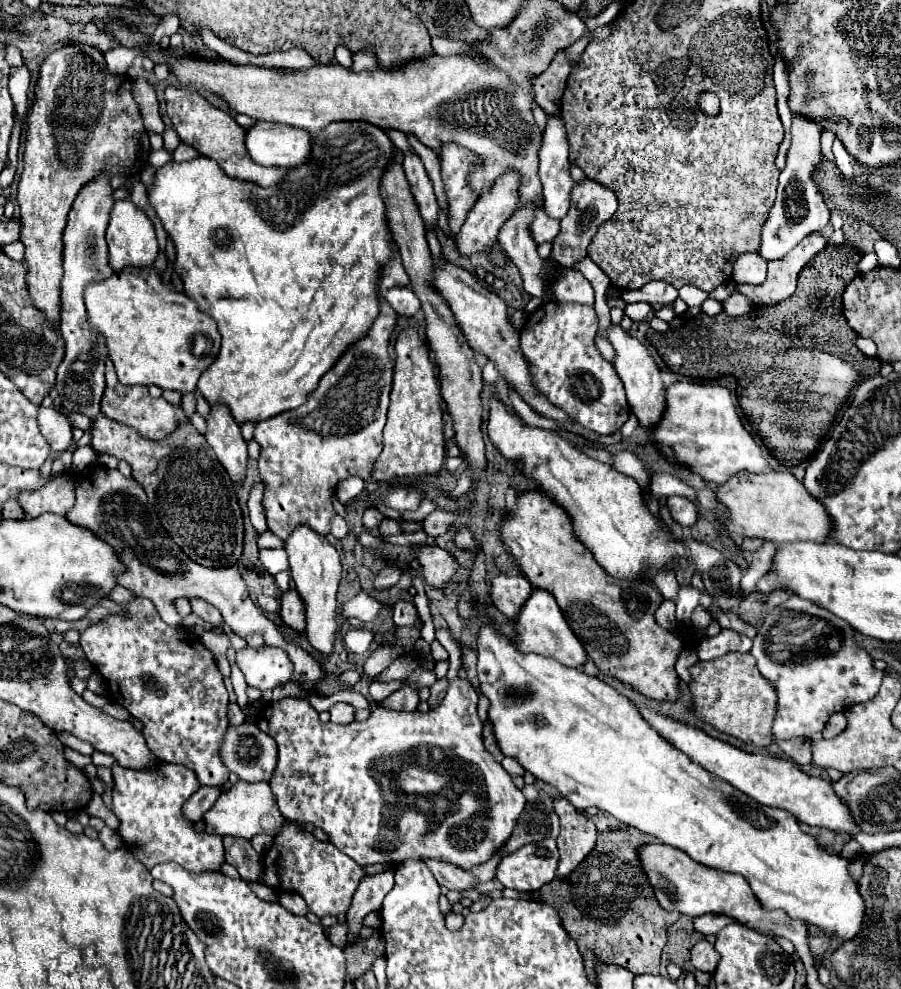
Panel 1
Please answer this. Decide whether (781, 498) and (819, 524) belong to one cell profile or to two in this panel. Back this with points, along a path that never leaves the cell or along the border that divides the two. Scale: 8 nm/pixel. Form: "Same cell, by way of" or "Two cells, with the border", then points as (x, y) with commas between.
Same cell, by way of (795, 513)

